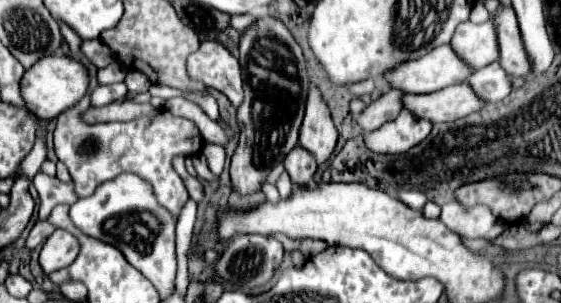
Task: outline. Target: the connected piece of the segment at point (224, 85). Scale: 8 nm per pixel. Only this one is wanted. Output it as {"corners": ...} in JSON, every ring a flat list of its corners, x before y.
{"corners":[[203,41,201,47,189,55,187,73,191,79,203,81,207,89,217,89,239,107,243,103,243,81,239,61,215,41]]}

